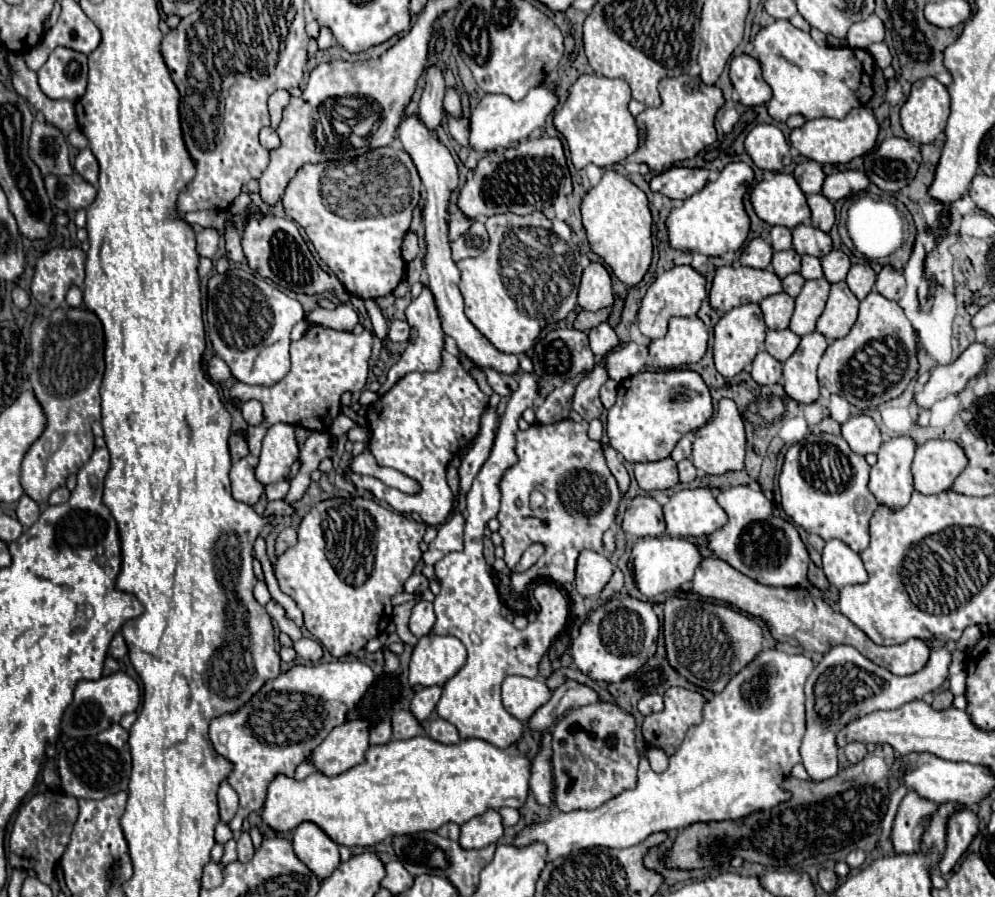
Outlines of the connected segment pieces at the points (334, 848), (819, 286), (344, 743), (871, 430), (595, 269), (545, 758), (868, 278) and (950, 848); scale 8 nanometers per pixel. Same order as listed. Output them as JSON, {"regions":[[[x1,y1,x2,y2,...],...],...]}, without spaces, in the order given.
{"regions":[[[302,822,292,830,294,854,320,878,328,878,340,864,338,844,314,822]],[[826,278,806,280,802,292,796,296,796,310,790,320,790,330,798,336,810,334,816,328,816,320,824,310,830,292,830,282]],[[352,720,352,722,346,722,338,728,334,728,308,756,306,760,320,772,320,774,326,774,326,776,338,776,342,772,346,772,348,768,364,762,364,752,368,750,368,722,364,720]],[[866,414,852,416,850,420,846,420,842,424,842,438,848,442,848,446,856,454,862,454,862,456,876,452,880,448,880,444,884,442,876,422]],[[592,262,588,268,584,268,582,282,578,288,578,304,582,310,596,312,600,308,612,306,612,284,610,274,600,262]],[[544,734,542,750,532,762,532,778,530,790,540,806,552,806,552,772,550,772,550,734]],[[854,264,846,276,846,284,850,286,850,290,858,300,866,298,868,292,872,292,874,282,876,282,876,274,868,264]],[[958,810,948,820,948,836,946,836,946,852,940,862,940,872,950,874,960,856,968,850,970,842,978,832,978,818,972,810]]]}

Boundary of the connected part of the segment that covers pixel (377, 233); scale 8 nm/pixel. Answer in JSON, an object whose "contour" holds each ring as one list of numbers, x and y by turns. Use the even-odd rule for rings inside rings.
{"contour":[[384,146,350,160,318,162,318,164,302,166,296,172,296,176,290,180,282,196,282,206,284,212,304,228,318,256,328,266,328,270,344,284,346,292,362,300,368,300,368,298,392,294,394,288,404,278,406,262,400,254,400,244,410,228,412,212,420,202,420,186,422,184,416,166,408,156,408,152]]}

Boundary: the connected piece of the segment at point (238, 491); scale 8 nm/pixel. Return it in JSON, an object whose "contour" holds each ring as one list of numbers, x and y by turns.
{"contour":[[248,454,246,458,238,460,232,464,230,470,230,480,232,480,232,496,240,502,246,504,256,504,260,494,264,492,264,486,256,480,254,476,254,468,258,464,258,458]]}

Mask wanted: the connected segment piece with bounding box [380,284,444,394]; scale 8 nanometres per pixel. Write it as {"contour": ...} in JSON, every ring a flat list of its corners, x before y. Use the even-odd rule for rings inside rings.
{"contour":[[424,284,422,292,418,298,414,298,408,306,406,306,406,320,412,328,410,332,410,340,408,340,408,348,404,350,404,354,400,356,400,360,396,364,390,366,388,370,388,378,386,382,380,386,380,394,386,394,404,374,408,372,434,372,440,368,442,362,442,348,444,348,444,332,440,326,440,318,438,318,438,306,434,306,434,294,430,294,430,288]]}

